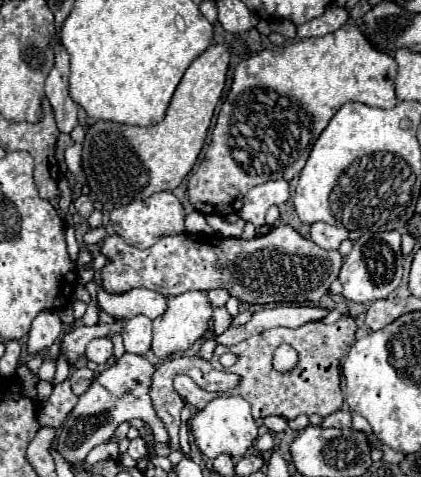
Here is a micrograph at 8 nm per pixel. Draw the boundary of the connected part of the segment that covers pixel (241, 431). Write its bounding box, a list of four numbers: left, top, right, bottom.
[191,395,257,459]

